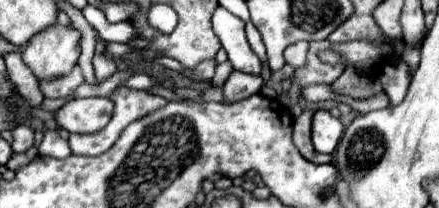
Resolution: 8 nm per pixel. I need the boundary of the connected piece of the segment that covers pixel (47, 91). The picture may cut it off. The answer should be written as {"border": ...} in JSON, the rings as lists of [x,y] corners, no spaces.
{"border":[[[76,64],[76,68],[72,68],[70,74],[54,80],[38,80],[38,86],[44,98],[68,98],[82,82],[84,82],[84,74],[82,68]]]}

